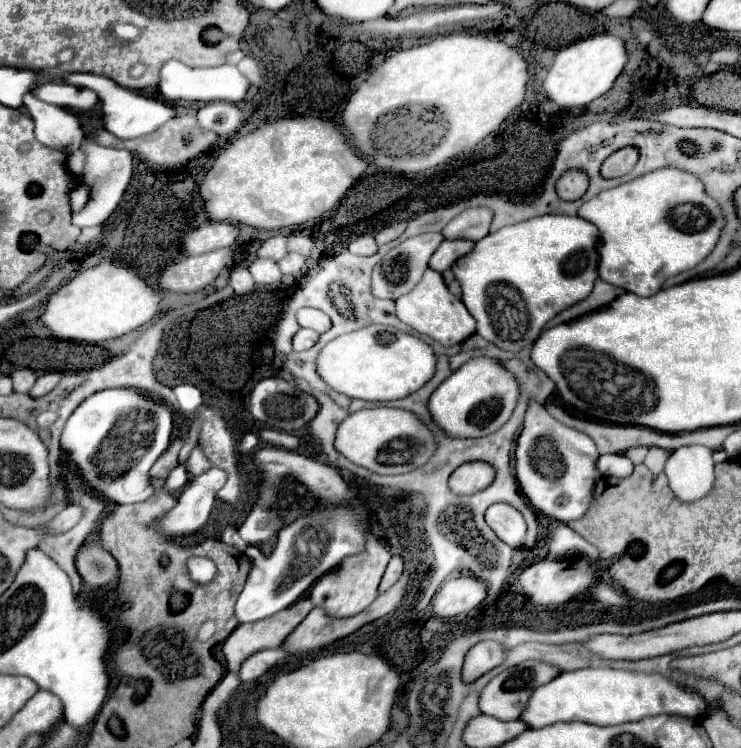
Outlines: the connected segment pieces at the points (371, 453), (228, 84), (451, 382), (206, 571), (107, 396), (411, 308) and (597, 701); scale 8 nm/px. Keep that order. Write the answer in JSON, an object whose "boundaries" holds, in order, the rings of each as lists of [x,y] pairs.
{"boundaries":[[[[382,406],[348,414],[348,418],[338,426],[334,448],[352,464],[374,474],[404,474],[424,466],[436,450],[436,444],[432,440],[432,432],[420,424],[412,412]]],[[[168,60],[160,70],[160,92],[170,100],[190,100],[190,102],[240,102],[248,92],[248,80],[238,72],[236,66],[222,64],[214,68],[192,68],[176,60]]],[[[474,358],[452,372],[430,396],[428,410],[432,420],[448,434],[458,438],[482,438],[496,432],[514,412],[518,396],[516,378],[504,372],[492,358]]],[[[190,558],[190,576],[198,584],[206,584],[214,578],[216,566],[208,558]]],[[[116,388],[96,392],[72,412],[64,426],[60,448],[62,458],[74,464],[92,492],[114,504],[134,504],[152,496],[148,472],[168,448],[170,436],[172,414],[168,406],[148,400],[134,388]]],[[[432,270],[424,272],[424,278],[412,292],[408,292],[408,294],[400,296],[400,300],[396,300],[396,316],[404,324],[408,324],[412,330],[416,330],[418,334],[430,336],[432,340],[440,342],[446,348],[464,342],[466,338],[470,338],[476,332],[476,320],[472,318],[472,314],[464,308],[462,300],[454,298],[448,292],[442,276]]],[[[584,668],[574,672],[562,672],[548,684],[532,692],[520,720],[530,728],[544,728],[556,722],[588,722],[596,726],[636,722],[658,714],[678,714],[688,718],[700,718],[706,712],[706,704],[698,694],[692,694],[660,674],[634,674],[612,668]]]]}

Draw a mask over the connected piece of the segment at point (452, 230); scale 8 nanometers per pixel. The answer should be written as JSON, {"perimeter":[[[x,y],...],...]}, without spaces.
{"perimeter":[[[470,208],[458,214],[454,220],[450,220],[450,224],[442,230],[442,236],[444,240],[464,238],[478,242],[488,234],[490,222],[492,222],[492,212],[488,208]]]}

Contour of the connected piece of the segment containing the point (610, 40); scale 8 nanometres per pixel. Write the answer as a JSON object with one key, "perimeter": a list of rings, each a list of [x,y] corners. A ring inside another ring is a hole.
{"perimeter":[[[594,34],[584,40],[578,40],[556,52],[552,68],[548,70],[542,84],[544,94],[558,108],[564,108],[564,110],[582,108],[612,88],[614,80],[626,66],[626,60],[628,60],[628,54],[626,54],[624,42],[616,36]]]}

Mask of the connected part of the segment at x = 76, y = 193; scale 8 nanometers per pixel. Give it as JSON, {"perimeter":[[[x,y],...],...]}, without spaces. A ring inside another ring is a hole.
{"perimeter":[[[84,182],[76,184],[76,186],[68,192],[68,198],[70,198],[70,208],[72,208],[72,212],[80,212],[80,210],[86,206],[86,202],[88,202],[88,186],[86,186]]]}

